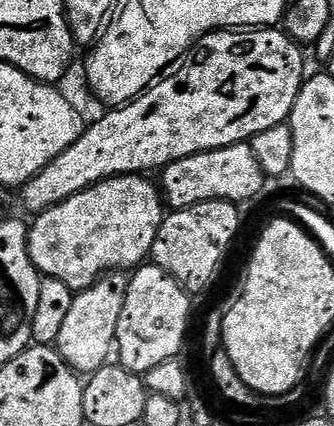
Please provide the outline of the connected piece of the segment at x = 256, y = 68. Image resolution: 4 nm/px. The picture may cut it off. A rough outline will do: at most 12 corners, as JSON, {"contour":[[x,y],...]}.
{"contour":[[277,27],[201,38],[20,186],[30,214],[286,124]]}

